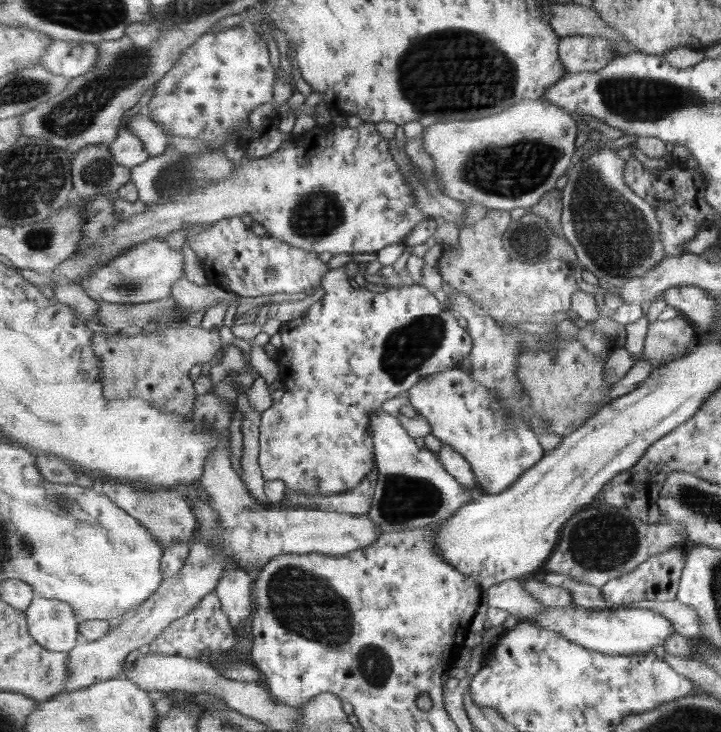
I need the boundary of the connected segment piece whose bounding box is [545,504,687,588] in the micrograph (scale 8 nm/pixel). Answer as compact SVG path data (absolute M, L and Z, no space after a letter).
M599 504L597 508L577 511L568 520L559 544L545 564L545 571L603 588L610 580L634 572L649 557L665 552L667 548L686 545L687 532L679 524L661 521L649 526L628 508Z

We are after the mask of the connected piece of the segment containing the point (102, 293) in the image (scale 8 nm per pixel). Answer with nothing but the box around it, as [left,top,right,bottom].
[81,237,185,304]

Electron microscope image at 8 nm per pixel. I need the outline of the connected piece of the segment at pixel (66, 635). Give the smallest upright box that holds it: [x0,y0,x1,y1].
[25,596,81,653]

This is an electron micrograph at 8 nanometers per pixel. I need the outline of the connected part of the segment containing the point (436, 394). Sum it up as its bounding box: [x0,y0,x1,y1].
[408,366,545,495]

